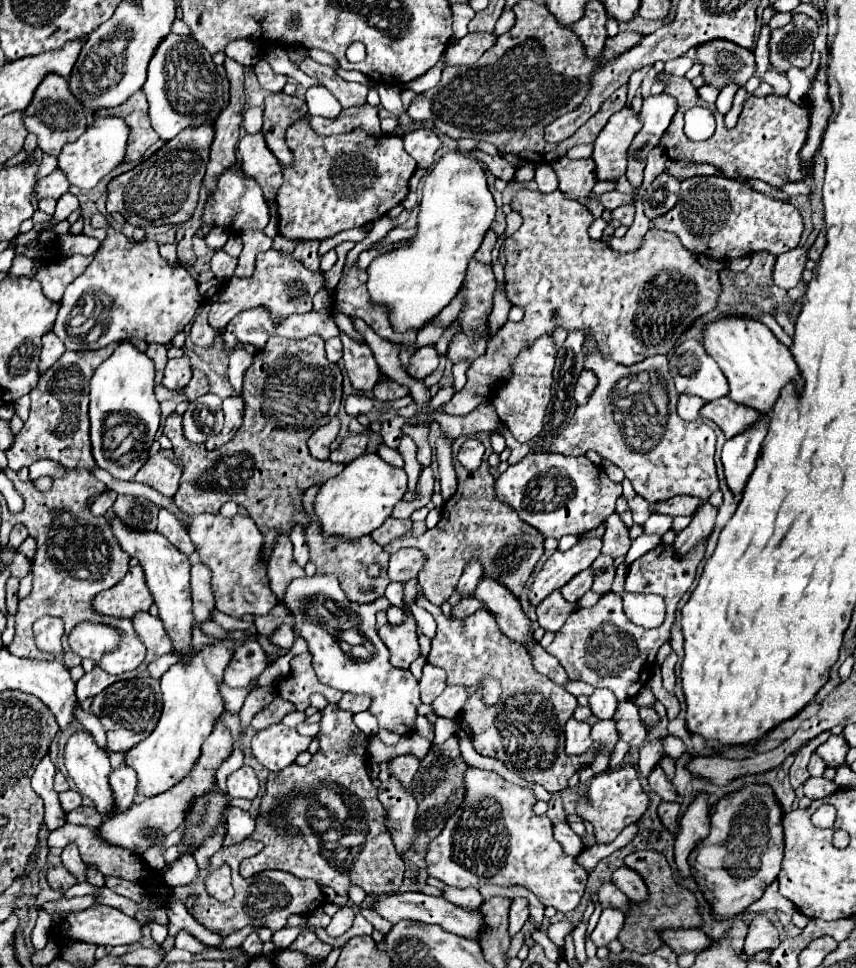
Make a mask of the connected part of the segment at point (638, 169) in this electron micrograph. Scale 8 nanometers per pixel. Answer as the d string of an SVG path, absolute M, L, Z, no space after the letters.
M629 160L629 164L627 164L627 180L635 190L643 184L643 168L645 168L645 164L641 164L637 160Z

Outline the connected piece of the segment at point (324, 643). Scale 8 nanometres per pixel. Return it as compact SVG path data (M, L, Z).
M305 576L305 578L293 580L289 584L289 588L285 592L285 602L295 616L295 632L299 636L303 636L309 644L309 652L313 656L313 668L315 668L319 680L331 688L341 690L341 692L371 696L373 704L371 704L369 712L379 720L379 728L385 728L385 730L395 732L399 736L413 732L415 718L417 718L417 706L421 704L419 680L413 678L411 670L395 668L389 662L389 648L377 636L375 612L385 608L385 604L387 604L385 598L379 598L371 604L353 604L347 600L345 592L339 588L337 576Z

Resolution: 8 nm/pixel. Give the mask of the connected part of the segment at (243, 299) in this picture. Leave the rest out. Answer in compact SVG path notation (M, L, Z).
M267 250L257 256L255 272L251 278L243 278L239 282L229 280L223 286L219 300L211 306L209 322L215 328L225 328L225 324L235 316L235 312L253 308L253 306L267 306L275 316L289 316L289 314L303 314L311 310L311 298L327 286L325 274L321 270L311 272L291 254L283 254L279 250Z

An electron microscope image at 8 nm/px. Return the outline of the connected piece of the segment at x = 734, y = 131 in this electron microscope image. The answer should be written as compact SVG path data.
M659 72L657 78L665 82L665 94L677 100L677 112L673 116L671 126L667 128L667 136L659 142L671 160L683 162L707 162L723 170L729 178L759 178L775 188L781 188L787 180L801 180L801 164L797 164L797 150L805 144L805 132L809 128L809 110L791 102L785 96L771 94L767 98L749 96L741 110L741 118L735 128L725 126L725 116L721 116L715 106L709 106L717 120L717 128L709 140L689 140L683 132L683 116L693 106L703 106L697 90L687 78L671 76L667 72Z

